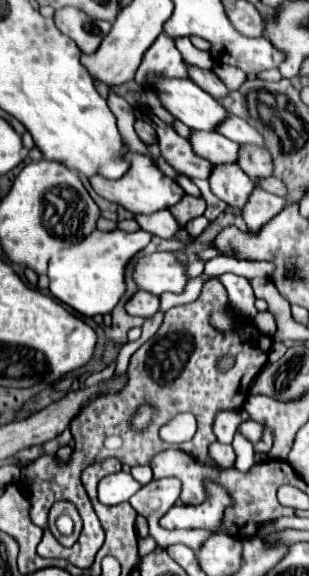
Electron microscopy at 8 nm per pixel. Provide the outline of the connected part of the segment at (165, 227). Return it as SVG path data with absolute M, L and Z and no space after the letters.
M168 209L150 213L150 215L134 215L134 219L140 223L140 227L144 231L148 231L156 237L162 237L162 239L172 239L178 231L184 229Z

